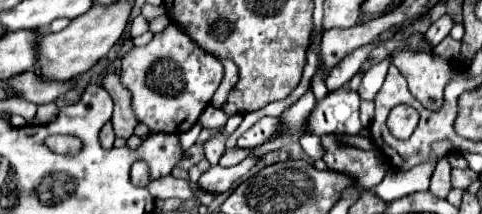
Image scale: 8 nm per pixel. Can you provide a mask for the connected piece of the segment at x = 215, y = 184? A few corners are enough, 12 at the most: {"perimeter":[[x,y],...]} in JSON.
{"perimeter":[[251,156],[231,168],[213,166],[199,186],[225,192],[243,178],[259,158]]}

